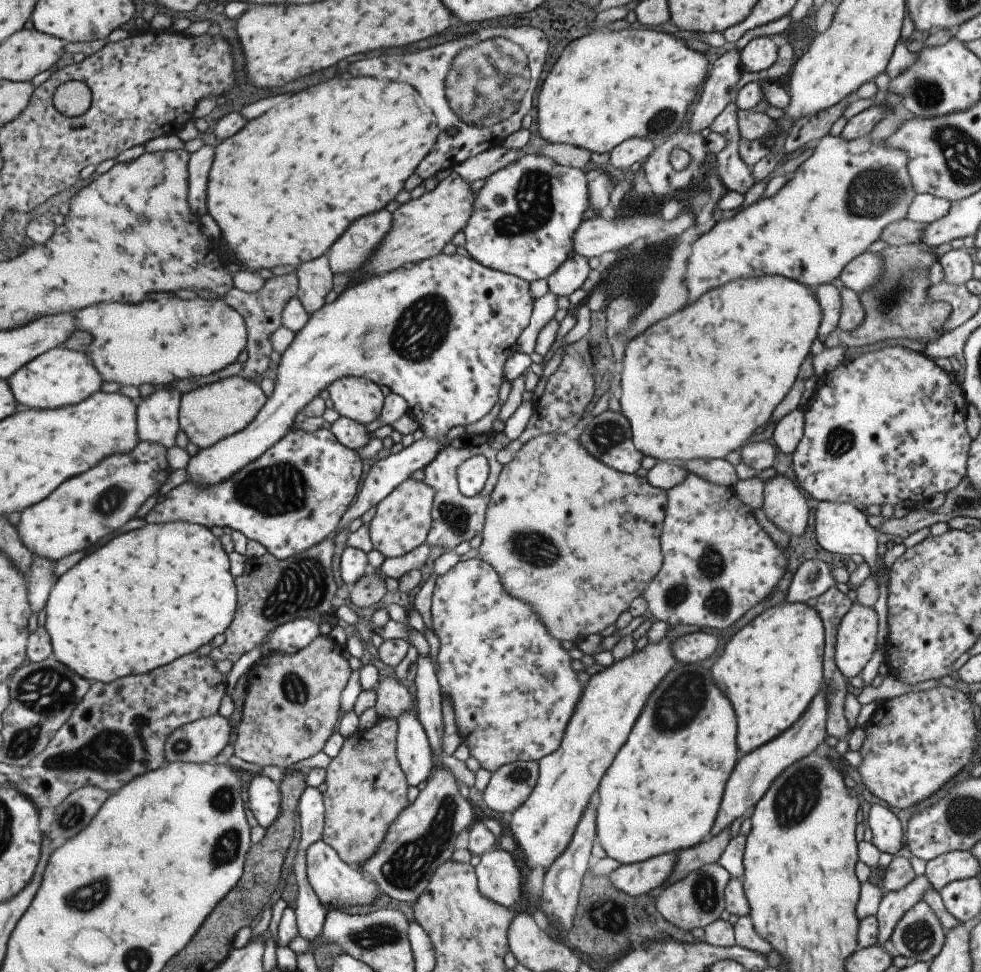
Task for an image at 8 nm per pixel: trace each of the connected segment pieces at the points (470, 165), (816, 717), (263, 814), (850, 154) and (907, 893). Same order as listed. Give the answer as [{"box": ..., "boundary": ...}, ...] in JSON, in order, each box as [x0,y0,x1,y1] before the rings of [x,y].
[{"box":[452,145,520,183],"boundary":[[[497,145],[455,164],[452,171],[456,172],[465,182],[471,183],[491,176],[493,172],[505,168],[507,164],[517,162],[519,155],[520,152],[517,150]]]},{"box":[708,687,828,837],"boundary":[[[821,687],[819,692],[811,699],[809,706],[805,708],[805,712],[785,732],[781,732],[779,736],[769,740],[763,746],[755,748],[755,750],[747,752],[747,754],[741,755],[736,759],[735,766],[729,775],[729,780],[725,784],[725,792],[723,792],[721,797],[721,806],[719,806],[717,811],[717,818],[713,822],[708,837],[715,836],[723,828],[728,828],[733,819],[743,816],[745,810],[753,808],[765,794],[773,779],[790,764],[793,764],[795,760],[801,760],[804,756],[813,754],[815,749],[823,747],[823,741],[827,735],[827,700],[825,700],[827,695],[828,690]]]},{"box":[245,776,279,828],"boundary":[[[253,776],[248,784],[247,798],[245,807],[251,810],[259,826],[267,828],[279,814],[278,785],[264,776]]]},{"box":[685,134,915,304],"boundary":[[[828,134],[822,136],[816,142],[814,142],[814,150],[812,154],[802,162],[797,169],[787,177],[787,180],[779,192],[771,198],[760,197],[757,201],[751,203],[731,218],[721,219],[717,221],[712,228],[702,234],[694,242],[691,242],[691,253],[687,258],[685,264],[685,286],[689,290],[687,295],[687,304],[693,304],[701,294],[705,294],[707,290],[711,288],[717,288],[729,280],[735,280],[735,278],[755,278],[755,276],[769,276],[775,274],[775,276],[783,276],[783,278],[791,278],[791,280],[797,280],[801,284],[805,284],[807,288],[815,289],[821,284],[827,284],[839,276],[841,268],[845,266],[850,260],[853,260],[855,256],[859,256],[861,252],[867,250],[867,246],[873,241],[879,239],[881,231],[885,226],[892,222],[905,219],[907,216],[907,209],[913,198],[915,198],[915,190],[911,184],[909,174],[907,172],[907,156],[903,150],[897,150],[897,148],[885,148],[883,142],[874,141],[869,135],[861,136],[861,138],[853,138],[853,140],[843,140],[839,136],[829,136]]]},{"box":[874,874,933,946],"boundary":[[[922,874],[913,877],[909,884],[899,890],[884,893],[874,914],[878,925],[877,946],[883,946],[887,942],[896,922],[910,906],[921,901],[925,890],[933,890],[933,886],[930,886],[925,874]]]}]

